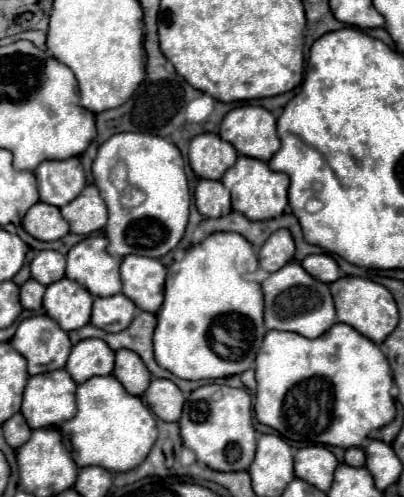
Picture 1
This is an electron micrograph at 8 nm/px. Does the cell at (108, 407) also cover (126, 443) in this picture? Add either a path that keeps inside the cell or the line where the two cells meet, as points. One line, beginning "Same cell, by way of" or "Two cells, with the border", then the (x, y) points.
Same cell, by way of (117, 427)

